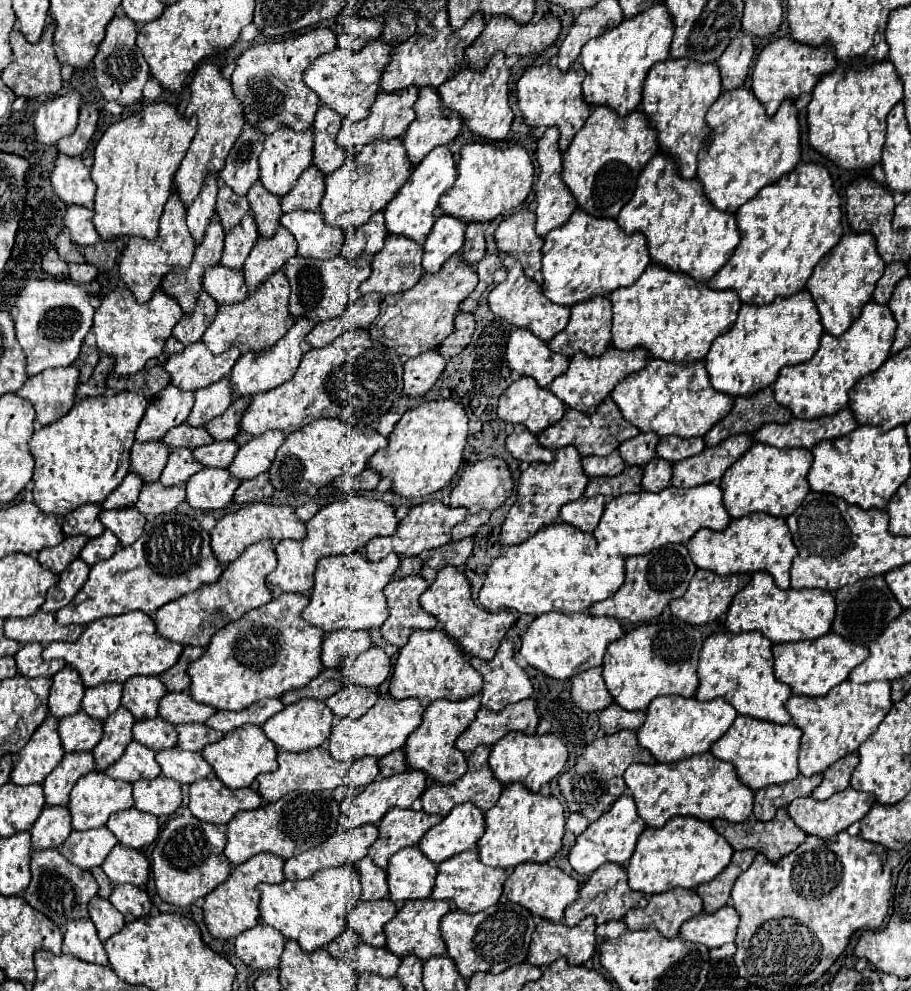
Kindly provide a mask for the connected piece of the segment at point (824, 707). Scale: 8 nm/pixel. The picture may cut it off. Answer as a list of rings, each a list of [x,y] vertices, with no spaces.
[[[844,681],[830,689],[824,697],[800,697],[792,695],[786,701],[786,711],[792,717],[792,723],[802,729],[802,741],[800,741],[800,773],[804,777],[822,773],[832,763],[842,759],[844,755],[856,751],[862,741],[866,741],[868,735],[872,735],[882,719],[888,715],[892,707],[890,699],[890,683],[888,681],[874,681],[856,685],[850,681]]]

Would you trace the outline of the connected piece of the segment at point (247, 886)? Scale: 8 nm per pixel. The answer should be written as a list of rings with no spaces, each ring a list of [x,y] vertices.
[[[260,853],[246,863],[238,865],[232,869],[230,877],[220,883],[208,897],[204,897],[204,923],[210,931],[212,937],[216,939],[232,939],[238,937],[242,931],[252,929],[260,923],[260,913],[258,913],[258,901],[260,901],[260,891],[256,889],[260,883],[282,883],[284,881],[284,859],[270,855],[270,853]]]

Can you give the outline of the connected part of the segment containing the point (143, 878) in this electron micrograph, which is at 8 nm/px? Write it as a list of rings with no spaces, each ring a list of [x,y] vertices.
[[[116,845],[112,849],[112,853],[106,857],[106,861],[102,863],[104,873],[108,875],[108,879],[116,885],[136,885],[142,887],[148,881],[148,859],[136,851],[136,849],[128,849],[124,845]]]

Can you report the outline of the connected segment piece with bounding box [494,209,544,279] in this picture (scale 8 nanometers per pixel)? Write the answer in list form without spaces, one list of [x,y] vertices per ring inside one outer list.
[[[520,209],[506,217],[494,233],[498,251],[514,255],[522,263],[524,275],[528,279],[534,279],[540,271],[540,249],[544,245],[544,239],[534,231],[534,221],[534,213],[530,213],[528,209]]]

